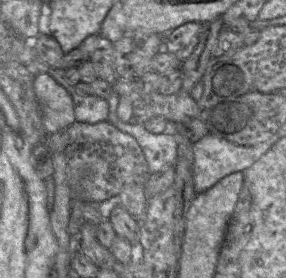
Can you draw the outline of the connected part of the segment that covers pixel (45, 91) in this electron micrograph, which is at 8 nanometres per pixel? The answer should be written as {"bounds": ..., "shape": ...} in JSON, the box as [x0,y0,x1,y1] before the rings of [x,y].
{"bounds":[34,73,76,135],"shape":[[[49,73],[35,77],[34,91],[47,135],[69,128],[76,122],[74,102],[70,93]]]}

